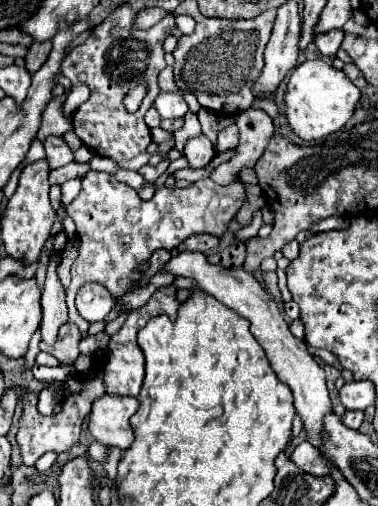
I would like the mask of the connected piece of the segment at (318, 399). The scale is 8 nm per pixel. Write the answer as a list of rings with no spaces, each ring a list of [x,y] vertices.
[[[183,251],[175,257],[171,257],[163,267],[161,273],[171,273],[171,275],[181,275],[193,279],[201,289],[205,289],[209,295],[213,295],[217,301],[227,305],[229,309],[237,311],[241,317],[251,321],[251,333],[257,339],[257,343],[265,349],[267,359],[277,373],[277,377],[293,391],[295,397],[295,411],[303,421],[303,431],[307,433],[307,441],[321,449],[325,443],[325,431],[323,431],[323,419],[325,415],[333,413],[331,407],[331,397],[325,381],[325,371],[323,367],[311,357],[307,345],[299,339],[293,337],[289,331],[289,323],[285,321],[283,313],[277,309],[275,301],[269,297],[269,293],[259,285],[259,281],[247,273],[243,267],[235,269],[235,273],[227,267],[221,265],[211,265],[203,253],[197,251]]]

